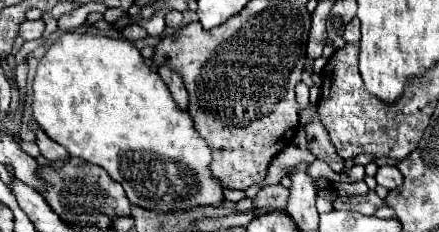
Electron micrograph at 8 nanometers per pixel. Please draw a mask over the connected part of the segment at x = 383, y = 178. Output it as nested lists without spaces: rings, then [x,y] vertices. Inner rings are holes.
[[[381,166],[377,170],[375,180],[377,180],[379,186],[385,186],[387,190],[395,190],[403,184],[403,174],[395,166]]]

